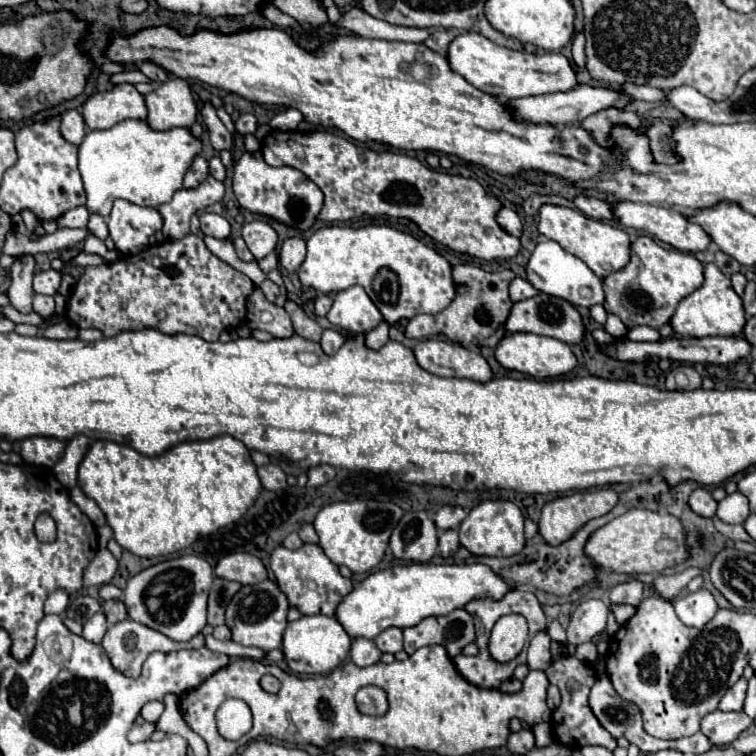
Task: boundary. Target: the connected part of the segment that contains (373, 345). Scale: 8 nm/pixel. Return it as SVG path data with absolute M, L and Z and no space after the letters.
M381 321L375 329L371 329L371 331L367 331L363 337L365 337L365 343L367 343L367 347L369 349L373 349L373 351L377 351L377 349L381 349L387 341L389 341L389 337L387 337L387 331L389 331L389 325L385 323L385 321Z

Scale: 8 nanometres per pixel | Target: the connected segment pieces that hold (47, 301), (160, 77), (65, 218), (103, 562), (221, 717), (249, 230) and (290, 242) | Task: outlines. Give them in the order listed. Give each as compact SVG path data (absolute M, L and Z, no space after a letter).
M35 295L35 297L33 297L33 311L39 313L41 317L51 317L51 315L55 315L55 301L53 301L53 297Z
M145 61L145 63L139 65L139 71L141 71L143 75L147 75L153 83L163 83L163 81L167 81L167 71L161 69L161 67L155 65L155 63Z
M85 205L75 207L57 219L59 227L85 227L87 221L89 221L89 211Z
M99 549L95 559L85 569L83 585L85 587L105 585L105 583L109 583L113 579L115 573L117 573L117 559L111 555L109 549Z
M227 699L216 712L216 723L223 737L236 741L252 728L252 713L244 701Z
M251 221L243 225L243 239L255 259L263 259L277 247L277 233L267 221Z
M289 237L283 241L281 245L281 253L279 253L279 265L287 271L297 271L299 265L303 263L307 255L307 245L301 237Z

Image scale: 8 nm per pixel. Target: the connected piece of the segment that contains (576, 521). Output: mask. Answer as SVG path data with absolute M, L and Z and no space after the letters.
M613 489L575 491L565 497L557 497L541 511L539 533L549 545L559 545L577 527L593 517L601 517L617 505L617 493Z

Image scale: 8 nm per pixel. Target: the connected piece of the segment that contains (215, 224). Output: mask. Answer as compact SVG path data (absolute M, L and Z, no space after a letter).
M203 213L199 219L201 219L201 231L205 235L211 235L215 239L229 239L231 225L227 219L223 219L221 215L215 215L215 213Z

